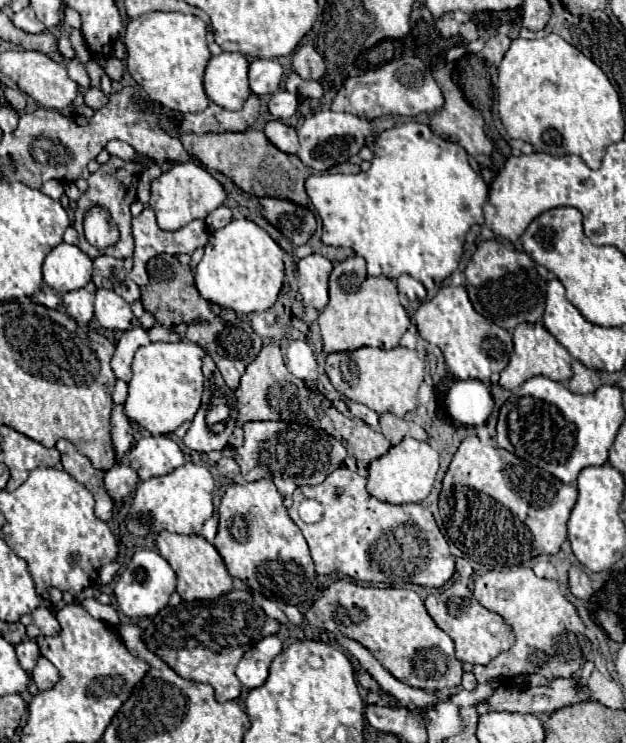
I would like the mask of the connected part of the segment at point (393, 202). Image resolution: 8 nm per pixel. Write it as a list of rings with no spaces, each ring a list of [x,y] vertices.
[[[410,121],[382,131],[368,171],[360,171],[358,175],[312,173],[306,179],[306,193],[322,217],[324,245],[354,249],[356,255],[366,259],[370,275],[396,279],[408,273],[426,287],[428,297],[434,297],[442,281],[458,267],[470,225],[484,223],[482,205],[488,199],[488,183],[472,169],[468,153],[460,145],[434,135],[426,123]]]

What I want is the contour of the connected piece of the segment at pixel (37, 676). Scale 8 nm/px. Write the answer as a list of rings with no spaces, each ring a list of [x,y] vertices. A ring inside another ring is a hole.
[[[40,657],[36,667],[32,669],[32,679],[38,685],[38,689],[44,691],[44,689],[50,689],[60,677],[58,677],[58,669],[46,657]]]

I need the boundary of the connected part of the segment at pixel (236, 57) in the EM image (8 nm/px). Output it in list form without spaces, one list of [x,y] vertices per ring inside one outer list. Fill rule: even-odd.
[[[220,53],[206,65],[204,89],[210,101],[224,109],[240,109],[250,95],[248,59],[242,53]]]

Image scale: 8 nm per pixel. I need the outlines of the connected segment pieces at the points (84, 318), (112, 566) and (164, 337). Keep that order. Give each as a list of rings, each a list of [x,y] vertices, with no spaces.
[[[86,289],[64,293],[62,303],[68,315],[74,317],[82,325],[86,325],[94,317],[94,295],[88,293]]]
[[[108,563],[106,567],[102,567],[100,573],[98,573],[98,585],[100,587],[110,585],[112,579],[114,579],[114,575],[116,575],[116,571],[118,571],[118,563]]]
[[[152,327],[150,331],[148,331],[148,335],[150,335],[150,341],[180,341],[180,335],[176,335],[176,333],[170,333],[168,329],[164,329],[164,327]]]

